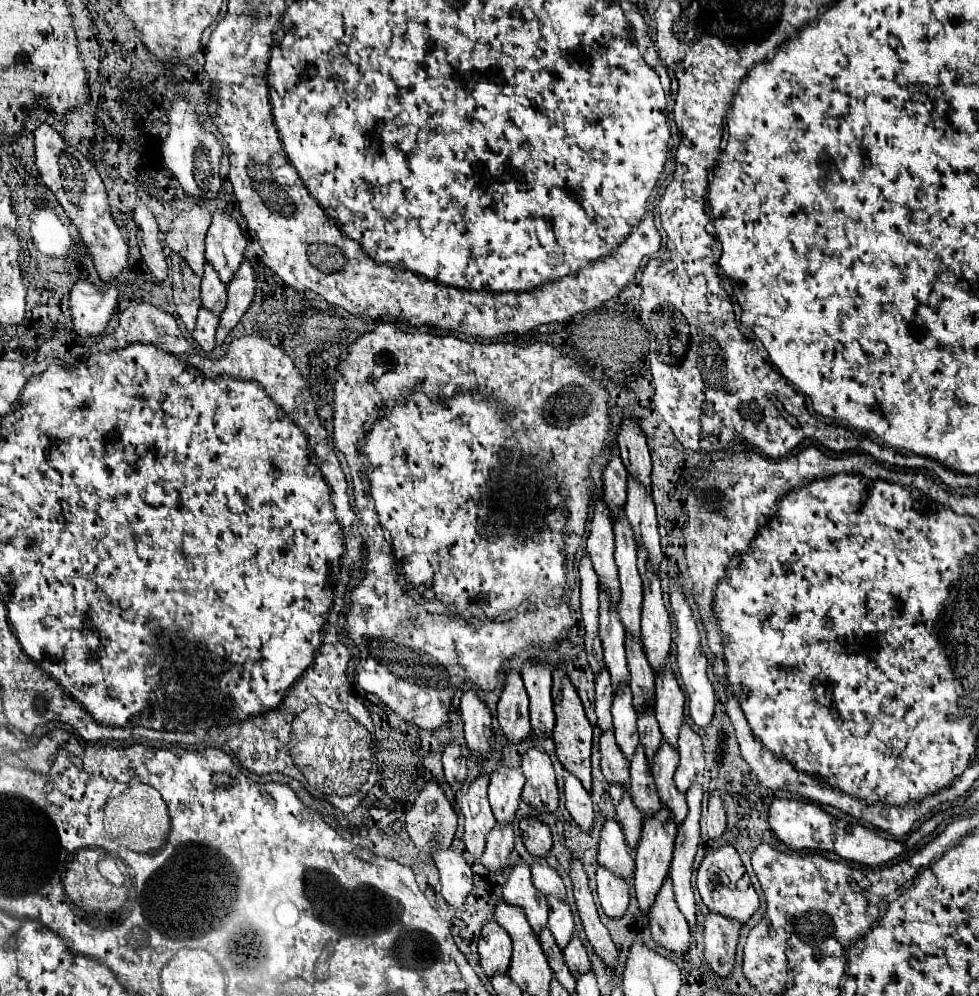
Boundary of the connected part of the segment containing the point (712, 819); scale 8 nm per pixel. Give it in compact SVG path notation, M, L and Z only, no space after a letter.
M714 794L708 800L708 814L706 814L708 838L720 838L722 836L722 832L724 832L724 820L726 820L726 810L724 810L722 798L718 794Z

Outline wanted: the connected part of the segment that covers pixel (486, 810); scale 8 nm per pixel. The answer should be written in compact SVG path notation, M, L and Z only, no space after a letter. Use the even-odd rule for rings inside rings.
M480 774L472 780L468 790L458 798L458 806L464 812L464 842L472 856L480 858L486 844L486 834L496 824L492 808L488 804L488 774Z

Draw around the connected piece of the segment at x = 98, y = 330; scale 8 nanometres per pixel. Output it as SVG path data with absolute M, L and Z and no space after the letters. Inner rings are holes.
M78 278L70 292L74 332L78 336L102 334L116 306L116 296L116 286L100 290L88 278Z

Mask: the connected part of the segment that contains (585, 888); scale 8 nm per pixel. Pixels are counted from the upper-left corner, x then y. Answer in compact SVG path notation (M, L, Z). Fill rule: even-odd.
M574 858L570 868L572 868L570 870L570 878L572 878L572 884L574 884L574 898L576 898L578 914L582 918L586 936L588 936L590 944L594 946L596 954L610 968L614 968L616 966L616 958L618 958L618 950L616 950L606 926L600 922L600 916L598 916L596 904L592 900L592 892L590 892L590 886L588 886L588 876L584 872L584 866L582 866L582 862L578 858Z

